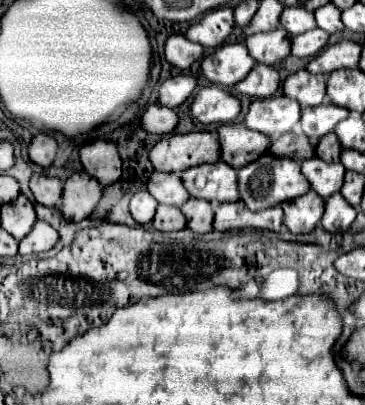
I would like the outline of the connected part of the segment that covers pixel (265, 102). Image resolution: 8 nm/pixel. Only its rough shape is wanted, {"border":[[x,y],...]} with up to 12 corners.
{"border":[[288,97],[254,99],[248,129],[280,137],[300,121]]}

